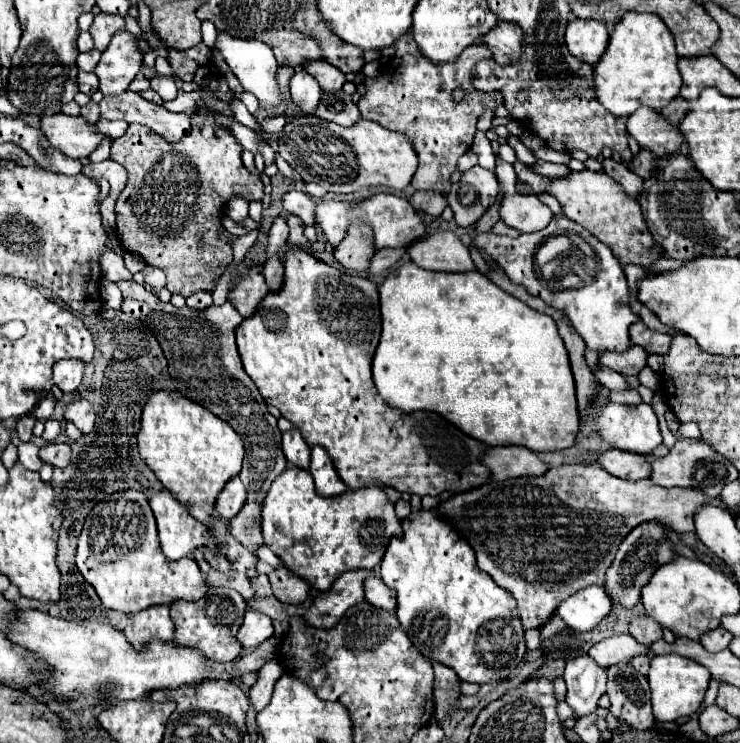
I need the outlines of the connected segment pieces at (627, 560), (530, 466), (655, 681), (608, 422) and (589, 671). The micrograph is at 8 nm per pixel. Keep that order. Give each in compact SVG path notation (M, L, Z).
M657 520L643 522L637 528L633 528L631 534L625 536L625 540L621 542L617 556L605 576L605 592L609 594L609 598L615 604L623 604L623 608L635 608L635 604L641 600L641 588L643 588L643 584L649 582L649 576L653 576L653 572L661 564L667 564L677 556L679 556L677 548L675 548L675 544L671 540L671 532L665 528L665 524L661 524Z
M499 446L487 450L483 456L485 466L493 472L495 480L519 478L519 476L541 476L549 466L525 446Z
M665 654L665 656L657 656L651 660L647 680L649 680L649 688L651 688L651 704L653 704L655 718L661 722L671 722L671 720L689 716L699 710L699 706L705 698L711 674L705 666L701 666L689 658L681 658L677 654Z
M599 384L589 412L593 414L593 424L595 424L595 430L601 436L601 440L605 440L607 444L611 444L617 450L651 456L653 450L657 446L661 446L661 432L659 432L657 416L649 404L639 404L639 406L615 404L609 400L609 390Z
M583 654L565 664L563 676L567 682L565 702L575 710L575 716L581 718L595 712L598 700L605 692L607 672L601 670L587 654Z

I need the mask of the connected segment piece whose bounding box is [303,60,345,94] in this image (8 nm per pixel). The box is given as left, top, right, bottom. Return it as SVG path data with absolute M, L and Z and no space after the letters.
M311 60L311 62L305 62L303 68L315 76L319 80L319 86L323 92L331 94L331 92L337 92L341 90L341 86L345 84L345 74L341 70L337 70L335 66L329 66L327 62L321 62L321 60Z

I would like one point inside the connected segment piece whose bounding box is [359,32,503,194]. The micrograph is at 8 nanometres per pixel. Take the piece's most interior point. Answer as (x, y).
(412, 95)

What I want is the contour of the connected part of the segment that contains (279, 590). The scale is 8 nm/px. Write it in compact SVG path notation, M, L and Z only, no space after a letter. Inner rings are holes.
M279 566L269 574L269 582L273 588L273 594L287 604L301 604L307 598L309 592L309 584L299 578L297 574L293 574L289 568Z

